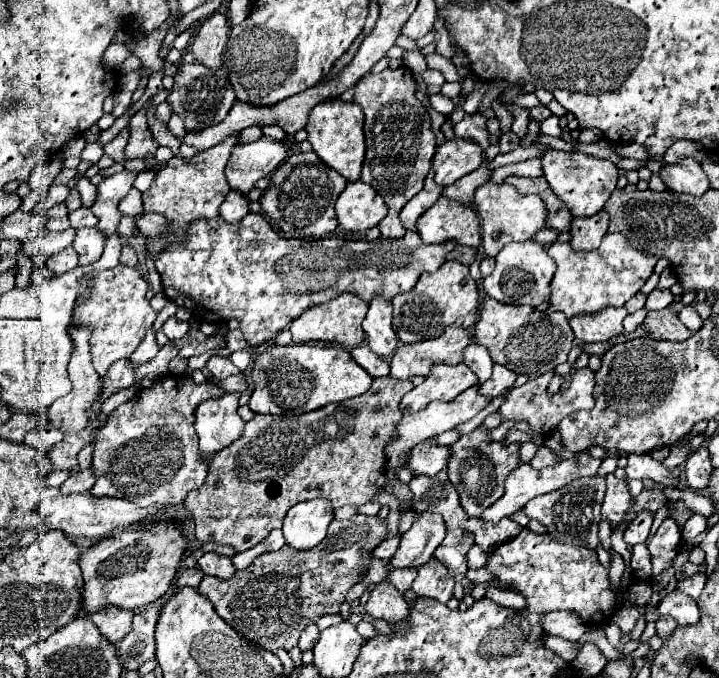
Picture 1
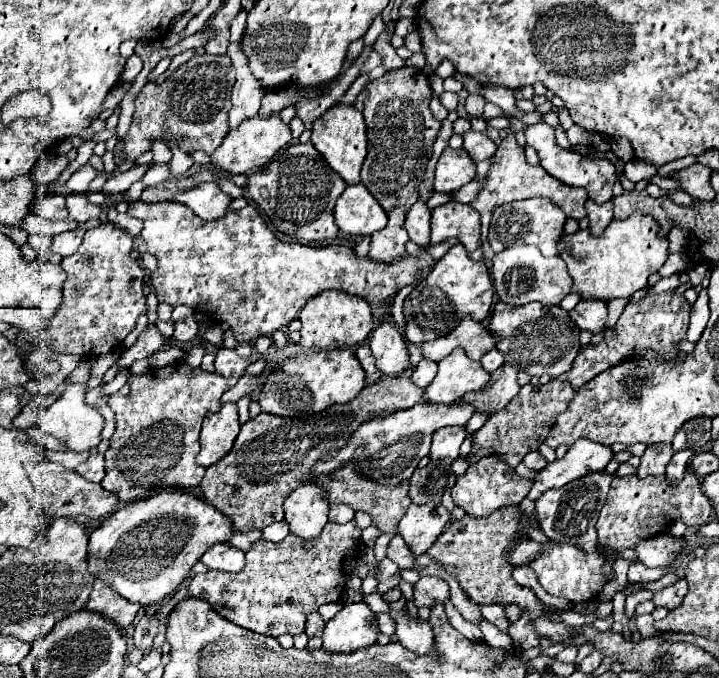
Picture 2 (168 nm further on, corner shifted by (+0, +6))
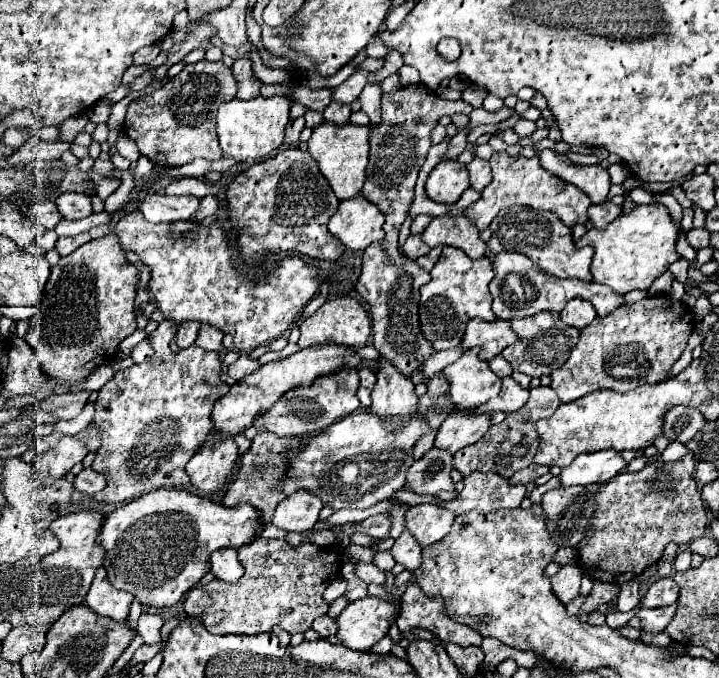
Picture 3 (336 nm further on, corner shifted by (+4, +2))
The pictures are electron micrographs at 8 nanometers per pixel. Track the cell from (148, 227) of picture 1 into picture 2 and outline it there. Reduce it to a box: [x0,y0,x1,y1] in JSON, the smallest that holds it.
[127,201,431,343]

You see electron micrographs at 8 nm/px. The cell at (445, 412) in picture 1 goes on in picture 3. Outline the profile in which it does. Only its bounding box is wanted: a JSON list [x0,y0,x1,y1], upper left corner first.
[283,413,431,509]

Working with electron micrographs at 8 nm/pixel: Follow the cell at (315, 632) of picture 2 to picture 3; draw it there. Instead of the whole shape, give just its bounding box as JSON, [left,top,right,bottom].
[311,615,335,637]

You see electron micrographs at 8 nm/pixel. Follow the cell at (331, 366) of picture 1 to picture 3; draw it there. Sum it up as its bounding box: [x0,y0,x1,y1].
[263,367,361,437]

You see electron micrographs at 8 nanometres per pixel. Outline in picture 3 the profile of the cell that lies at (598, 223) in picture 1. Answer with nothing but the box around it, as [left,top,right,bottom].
[587,201,621,231]

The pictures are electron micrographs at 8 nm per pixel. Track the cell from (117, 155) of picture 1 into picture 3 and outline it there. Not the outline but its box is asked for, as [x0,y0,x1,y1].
[123,59,235,167]

